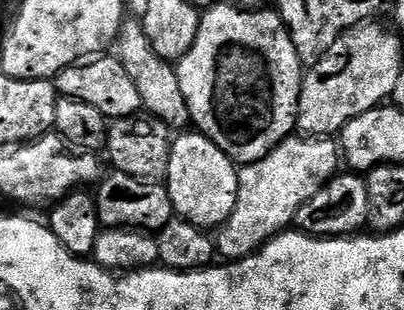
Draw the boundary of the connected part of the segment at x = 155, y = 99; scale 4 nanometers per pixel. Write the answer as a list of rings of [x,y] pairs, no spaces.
[[[125,21],[124,27],[120,30],[120,36],[114,43],[114,54],[120,59],[122,68],[126,68],[134,88],[138,88],[141,107],[151,117],[166,123],[169,131],[187,131],[192,117],[190,108],[186,108],[186,96],[182,96],[182,88],[178,84],[176,67],[162,56],[158,56],[158,52],[154,52],[154,44],[150,44],[146,36],[143,21]]]

